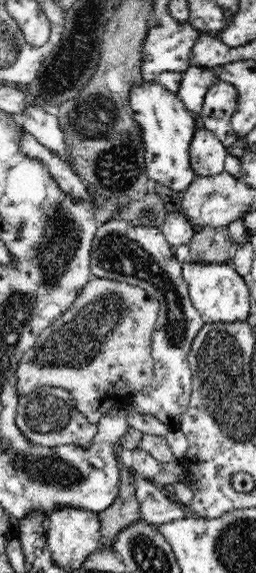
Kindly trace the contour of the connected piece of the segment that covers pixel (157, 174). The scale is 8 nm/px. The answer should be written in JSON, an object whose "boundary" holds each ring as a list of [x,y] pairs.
{"boundary":[[[158,81],[153,84],[139,82],[131,88],[129,106],[133,120],[143,133],[144,161],[149,177],[157,184],[183,192],[197,176],[191,165],[189,145],[199,126],[198,118],[187,111],[175,93],[166,90]]]}

